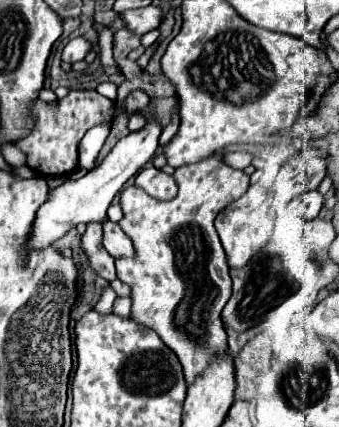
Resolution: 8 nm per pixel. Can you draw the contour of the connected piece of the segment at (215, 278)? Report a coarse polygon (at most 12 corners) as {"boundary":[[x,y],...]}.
{"boundary":[[222,155],[178,167],[178,195],[120,193],[130,319],[188,385],[228,351],[232,295],[214,219],[246,193]]}

